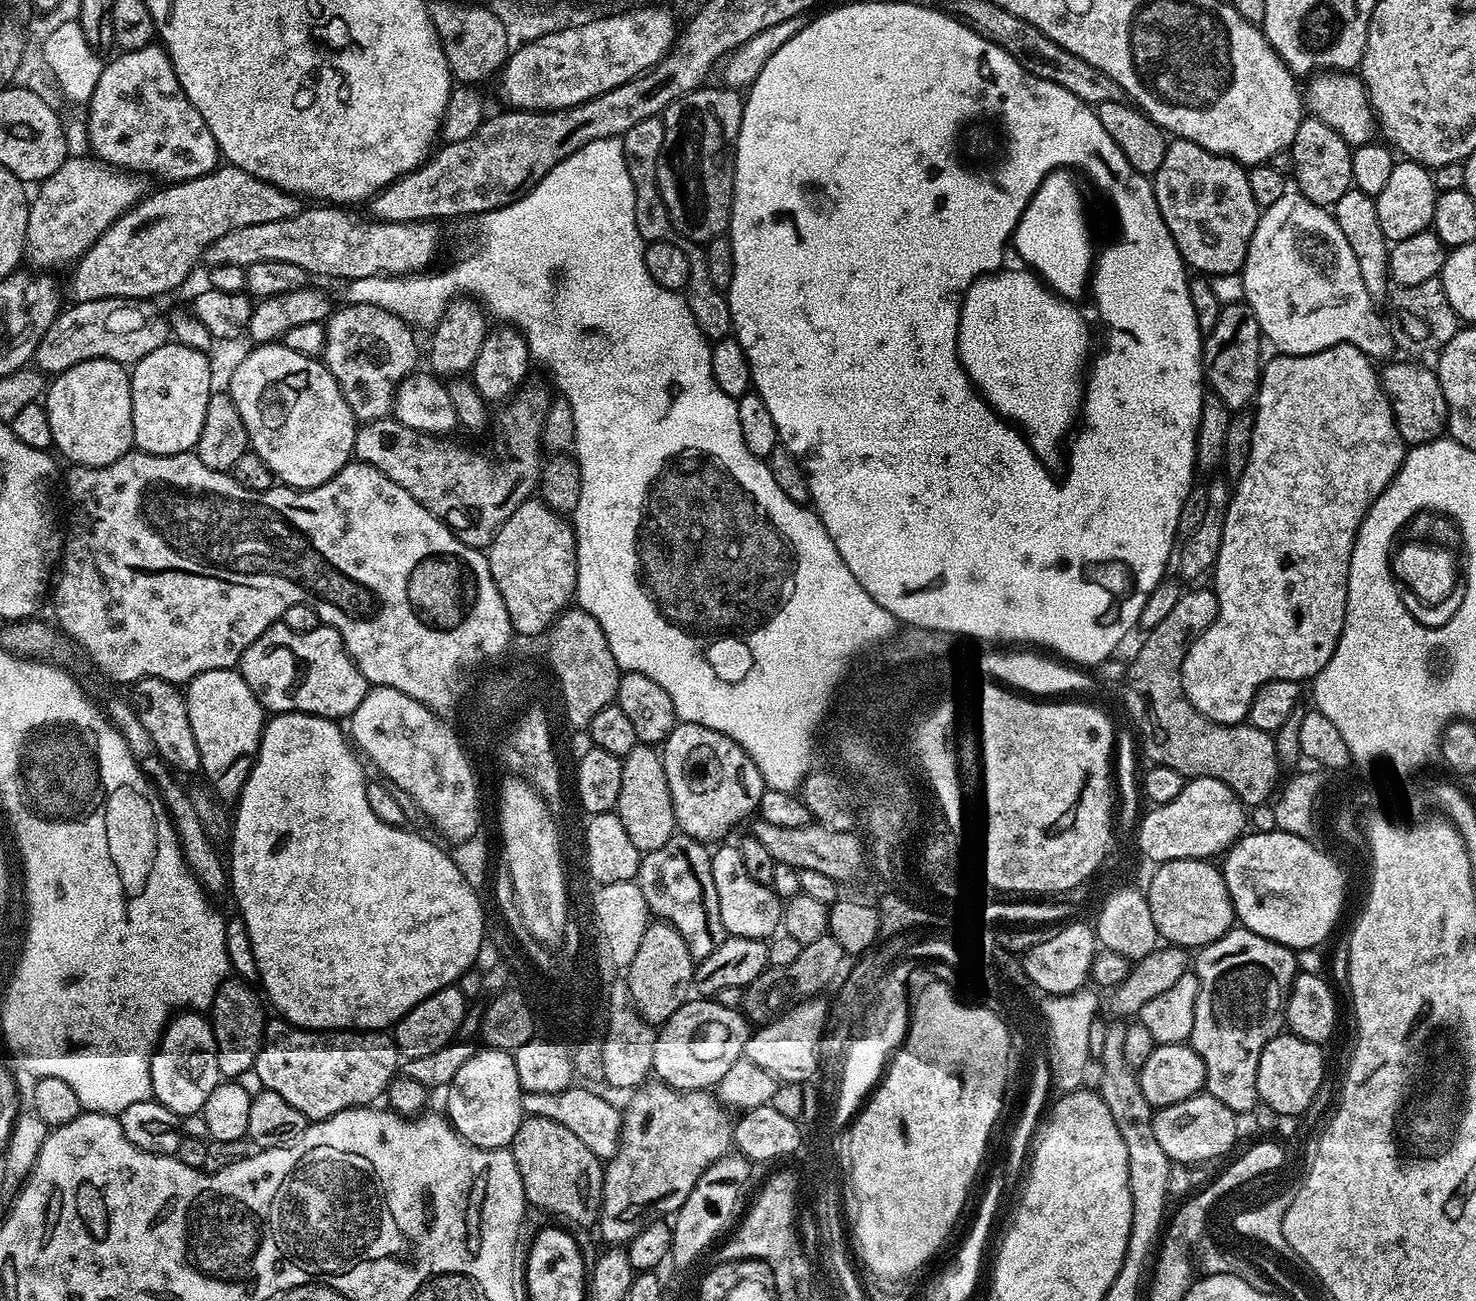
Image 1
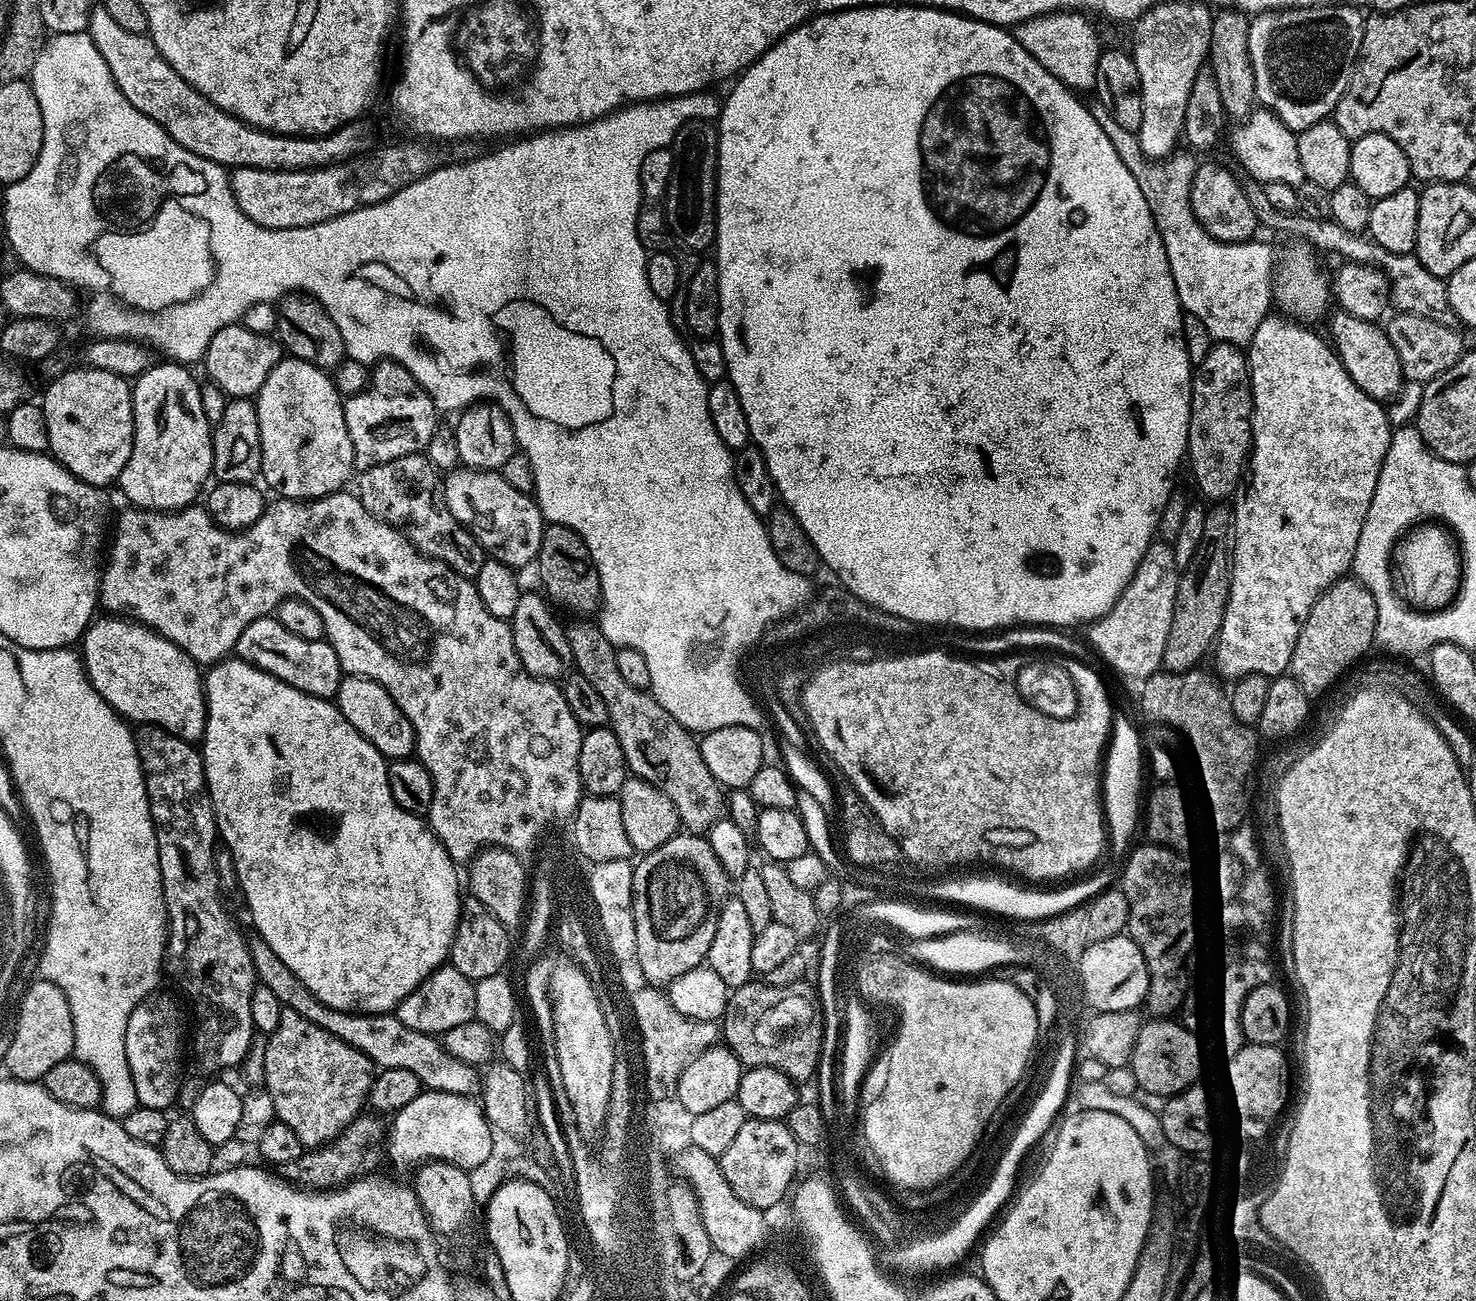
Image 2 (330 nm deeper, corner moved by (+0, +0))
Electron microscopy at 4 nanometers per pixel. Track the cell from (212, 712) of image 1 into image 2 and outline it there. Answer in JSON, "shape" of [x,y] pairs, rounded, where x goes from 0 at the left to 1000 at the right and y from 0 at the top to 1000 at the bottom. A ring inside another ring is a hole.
{"shape":[[[73,472],[71,474],[71,477],[63,476],[56,490],[57,517],[60,519],[64,530],[66,530],[68,536],[81,550],[90,557],[104,556],[124,569],[135,570],[138,566],[141,551],[141,540],[138,537],[138,520],[136,511],[129,507],[120,495],[91,476],[82,475],[79,472]]]}

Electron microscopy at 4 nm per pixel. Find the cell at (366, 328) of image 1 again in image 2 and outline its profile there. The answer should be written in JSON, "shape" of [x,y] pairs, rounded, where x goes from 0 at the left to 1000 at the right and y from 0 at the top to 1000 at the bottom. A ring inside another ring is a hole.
{"shape":[[[258,277],[251,284],[249,298],[233,307],[233,321],[240,343],[242,360],[253,360],[267,352],[287,348],[297,328],[297,314],[278,284],[266,277]]]}

